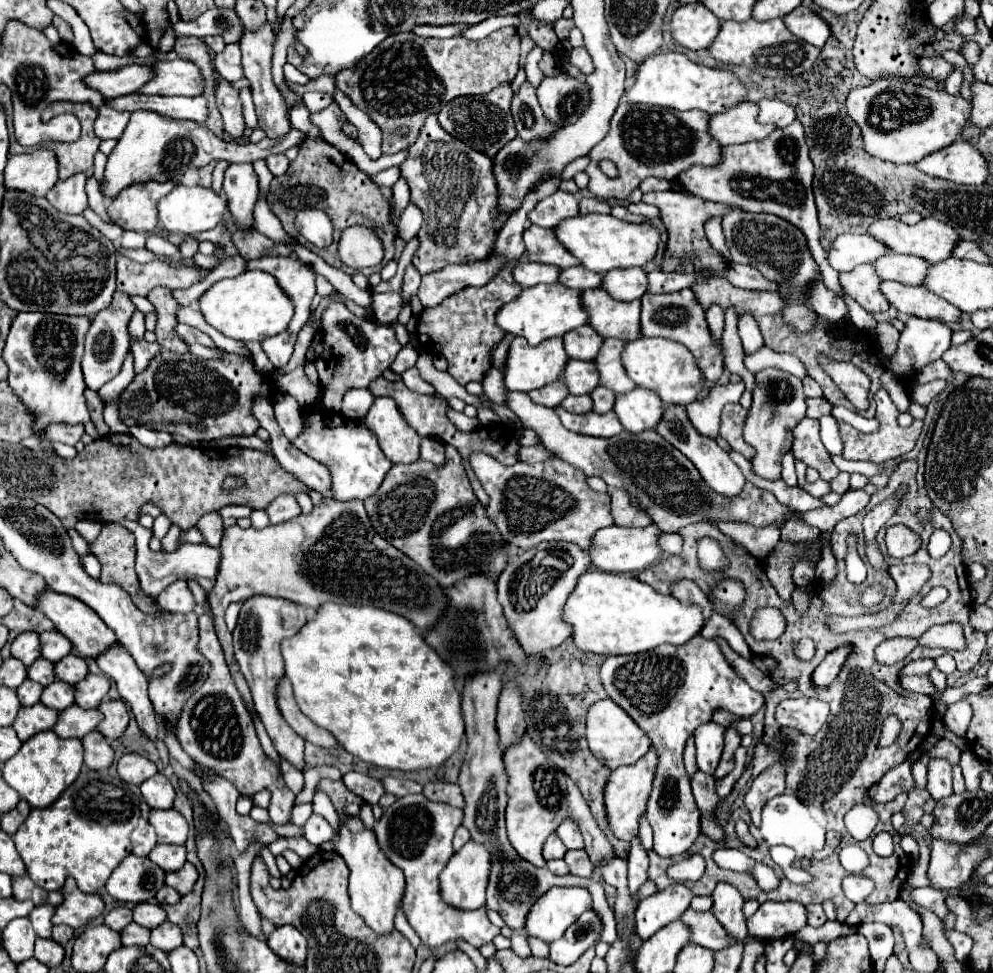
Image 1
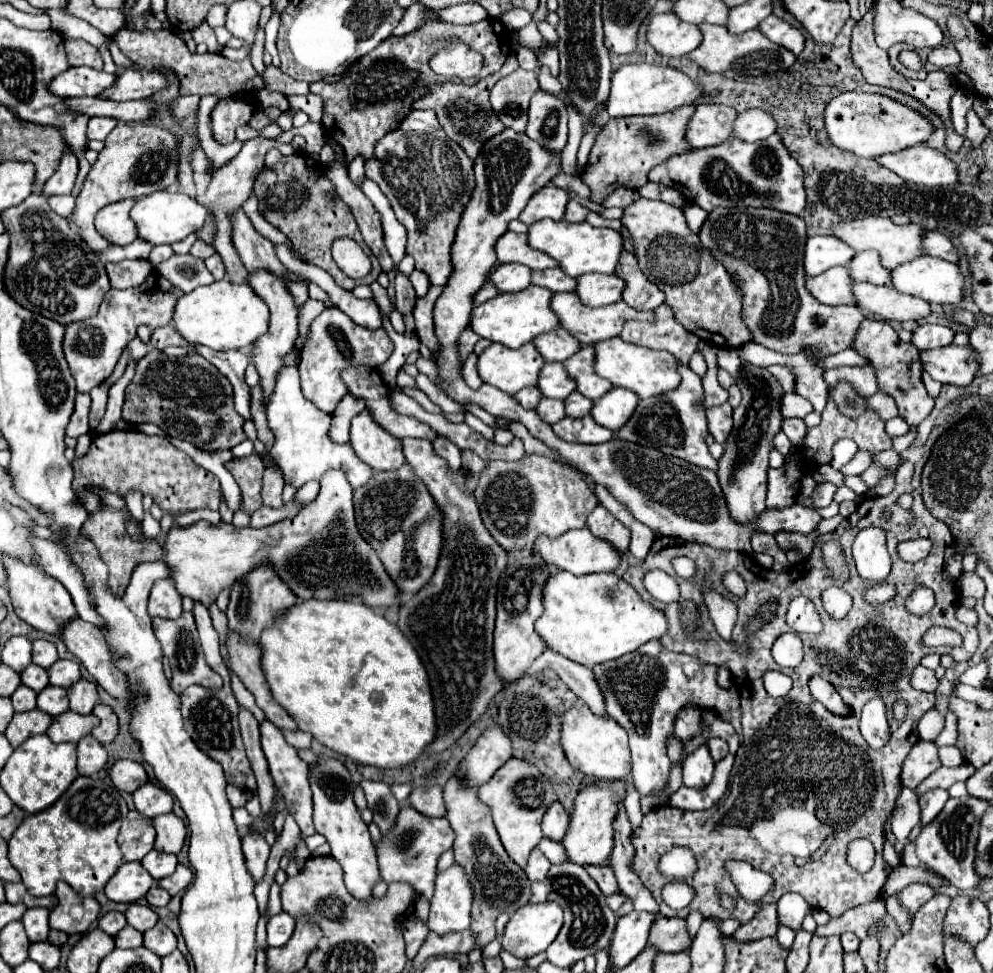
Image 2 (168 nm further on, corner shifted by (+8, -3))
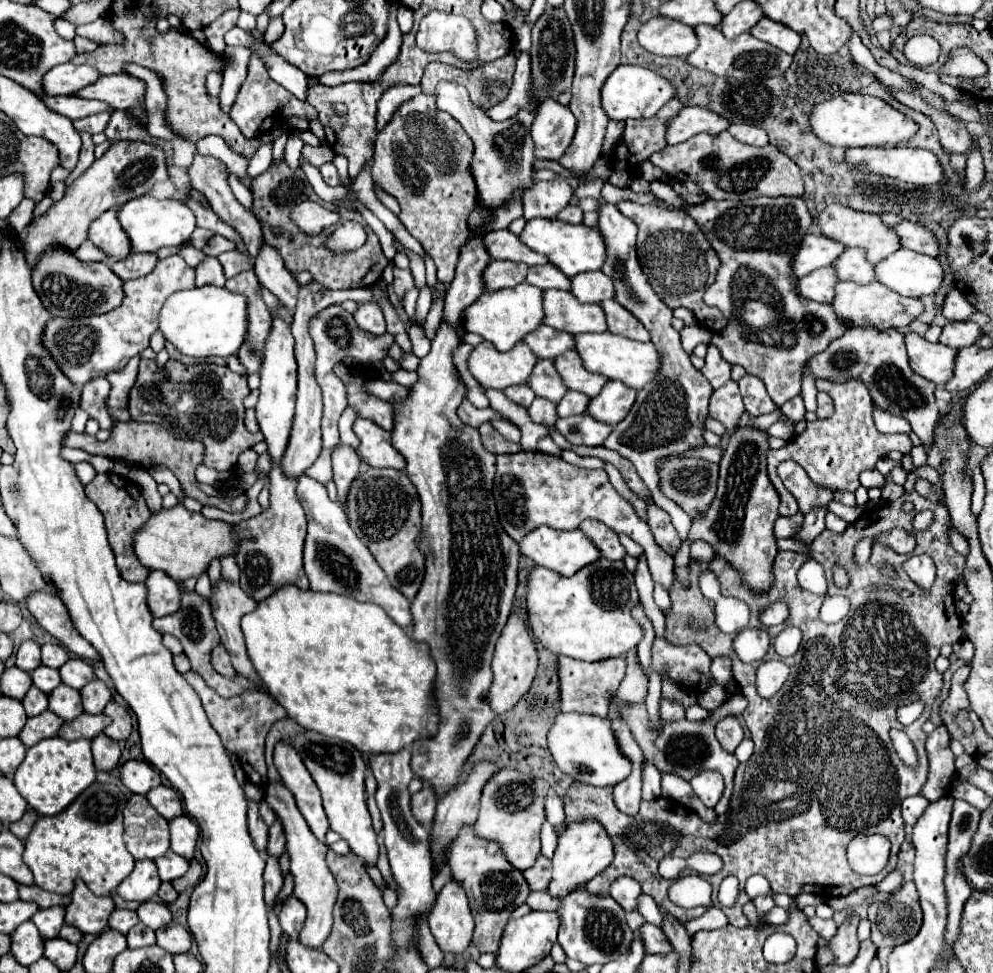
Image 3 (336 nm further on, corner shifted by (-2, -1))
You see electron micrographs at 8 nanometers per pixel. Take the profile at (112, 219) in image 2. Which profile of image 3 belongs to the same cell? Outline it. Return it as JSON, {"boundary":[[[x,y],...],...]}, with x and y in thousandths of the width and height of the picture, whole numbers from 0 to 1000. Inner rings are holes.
{"boundary":[[[118,215],[106,217],[90,231],[90,248],[112,266],[126,266],[132,260],[132,250],[118,227]]]}

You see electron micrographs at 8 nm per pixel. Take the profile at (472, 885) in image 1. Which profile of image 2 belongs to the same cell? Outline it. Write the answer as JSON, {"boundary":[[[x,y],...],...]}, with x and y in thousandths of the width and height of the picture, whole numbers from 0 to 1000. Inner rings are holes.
{"boundary":[[[454,889],[438,903],[438,920],[434,924],[432,955],[446,961],[452,957],[468,957],[474,951],[474,910],[464,889]]]}

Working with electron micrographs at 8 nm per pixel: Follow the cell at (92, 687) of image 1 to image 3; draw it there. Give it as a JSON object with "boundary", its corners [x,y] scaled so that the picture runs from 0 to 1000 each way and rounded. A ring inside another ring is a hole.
{"boundary":[[[96,698],[82,708],[82,716],[84,716],[84,729],[92,735],[100,735],[112,720],[112,710],[104,700]]]}

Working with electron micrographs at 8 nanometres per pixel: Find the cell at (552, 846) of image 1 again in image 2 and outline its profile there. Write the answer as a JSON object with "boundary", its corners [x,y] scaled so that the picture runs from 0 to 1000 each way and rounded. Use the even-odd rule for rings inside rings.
{"boundary":[[[539,871],[539,873],[535,875],[533,887],[531,887],[531,891],[529,891],[529,897],[531,897],[531,901],[533,901],[535,905],[545,905],[545,903],[551,899],[553,891],[555,891],[555,885],[545,877],[543,871]]]}

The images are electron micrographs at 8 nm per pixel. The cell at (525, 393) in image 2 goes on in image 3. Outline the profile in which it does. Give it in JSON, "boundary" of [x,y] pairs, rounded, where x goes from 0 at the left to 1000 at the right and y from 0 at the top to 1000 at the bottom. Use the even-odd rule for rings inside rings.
{"boundary":[[[527,396],[525,398],[509,398],[507,404],[511,406],[511,410],[515,410],[517,414],[521,414],[525,418],[533,418],[535,412],[539,410],[537,402],[533,398],[527,398]]]}

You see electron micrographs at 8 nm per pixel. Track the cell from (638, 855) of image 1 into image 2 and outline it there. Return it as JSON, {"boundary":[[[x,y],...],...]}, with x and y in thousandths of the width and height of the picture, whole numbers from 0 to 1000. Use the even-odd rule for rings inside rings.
{"boundary":[[[631,801],[631,819],[627,823],[627,829],[629,829],[629,836],[631,836],[633,844],[635,844],[635,850],[641,852],[646,848],[648,836],[646,836],[646,829],[644,829],[644,815],[641,815],[635,801]]]}

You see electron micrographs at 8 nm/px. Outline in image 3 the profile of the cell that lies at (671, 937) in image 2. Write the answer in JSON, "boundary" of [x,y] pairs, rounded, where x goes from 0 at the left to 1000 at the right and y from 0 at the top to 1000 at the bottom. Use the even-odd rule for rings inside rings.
{"boundary":[[[648,949],[644,953],[644,961],[646,961],[646,967],[650,969],[652,979],[662,982],[662,979],[674,979],[676,977],[676,971],[670,965],[670,959],[666,957],[666,953],[656,951],[656,949]]]}

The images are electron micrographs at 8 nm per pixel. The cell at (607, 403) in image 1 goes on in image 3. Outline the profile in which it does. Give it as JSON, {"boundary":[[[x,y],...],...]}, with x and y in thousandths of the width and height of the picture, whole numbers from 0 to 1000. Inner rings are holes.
{"boundary":[[[571,402],[571,406],[561,414],[561,429],[573,429],[589,424],[593,416],[593,408],[581,402]]]}

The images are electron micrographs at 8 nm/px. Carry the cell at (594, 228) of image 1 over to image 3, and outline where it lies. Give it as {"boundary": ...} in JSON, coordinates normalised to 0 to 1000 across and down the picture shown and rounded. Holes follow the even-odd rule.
{"boundary":[[[535,225],[531,227],[529,235],[523,239],[523,246],[537,258],[547,260],[555,272],[559,272],[563,279],[567,279],[571,285],[577,285],[585,281],[587,276],[601,279],[609,270],[609,250],[605,239],[597,233],[589,231],[575,231],[569,227],[557,225]]]}

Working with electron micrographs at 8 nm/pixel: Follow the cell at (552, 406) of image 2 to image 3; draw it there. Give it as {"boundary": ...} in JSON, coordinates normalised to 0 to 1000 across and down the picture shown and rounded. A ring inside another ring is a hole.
{"boundary":[[[541,408],[541,410],[531,418],[531,424],[533,424],[533,429],[535,429],[537,435],[559,437],[559,433],[561,433],[561,422],[559,422],[559,418],[561,418],[559,414]]]}

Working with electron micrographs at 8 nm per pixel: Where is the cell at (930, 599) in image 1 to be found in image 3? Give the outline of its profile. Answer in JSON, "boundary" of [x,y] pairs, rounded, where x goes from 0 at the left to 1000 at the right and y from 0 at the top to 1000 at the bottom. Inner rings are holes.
{"boundary":[[[919,570],[909,579],[909,585],[913,591],[927,601],[930,605],[936,605],[943,593],[943,582],[936,570]]]}

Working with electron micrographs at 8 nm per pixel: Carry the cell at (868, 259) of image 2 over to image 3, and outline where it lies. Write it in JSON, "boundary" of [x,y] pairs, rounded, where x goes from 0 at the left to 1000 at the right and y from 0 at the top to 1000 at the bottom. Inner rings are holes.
{"boundary":[[[851,256],[837,272],[841,274],[845,289],[877,291],[881,287],[881,272],[871,266],[871,258],[867,256]]]}

